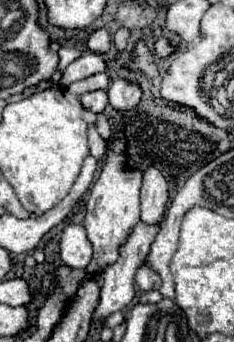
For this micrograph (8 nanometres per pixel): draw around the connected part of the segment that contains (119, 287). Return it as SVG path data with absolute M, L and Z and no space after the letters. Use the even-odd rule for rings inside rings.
M140 222L140 224L132 230L132 234L130 234L130 238L126 240L126 244L120 248L120 258L118 258L118 262L112 264L112 266L108 266L108 268L102 272L102 278L100 278L100 282L102 282L102 286L100 286L100 300L98 300L98 306L96 306L94 316L92 316L94 322L106 320L110 314L114 314L114 312L118 312L118 310L124 310L124 308L134 300L134 296L136 296L134 274L136 274L136 270L144 264L144 260L146 260L146 256L148 256L148 252L150 252L150 244L154 242L158 230L160 230L160 224L148 226L148 224Z

